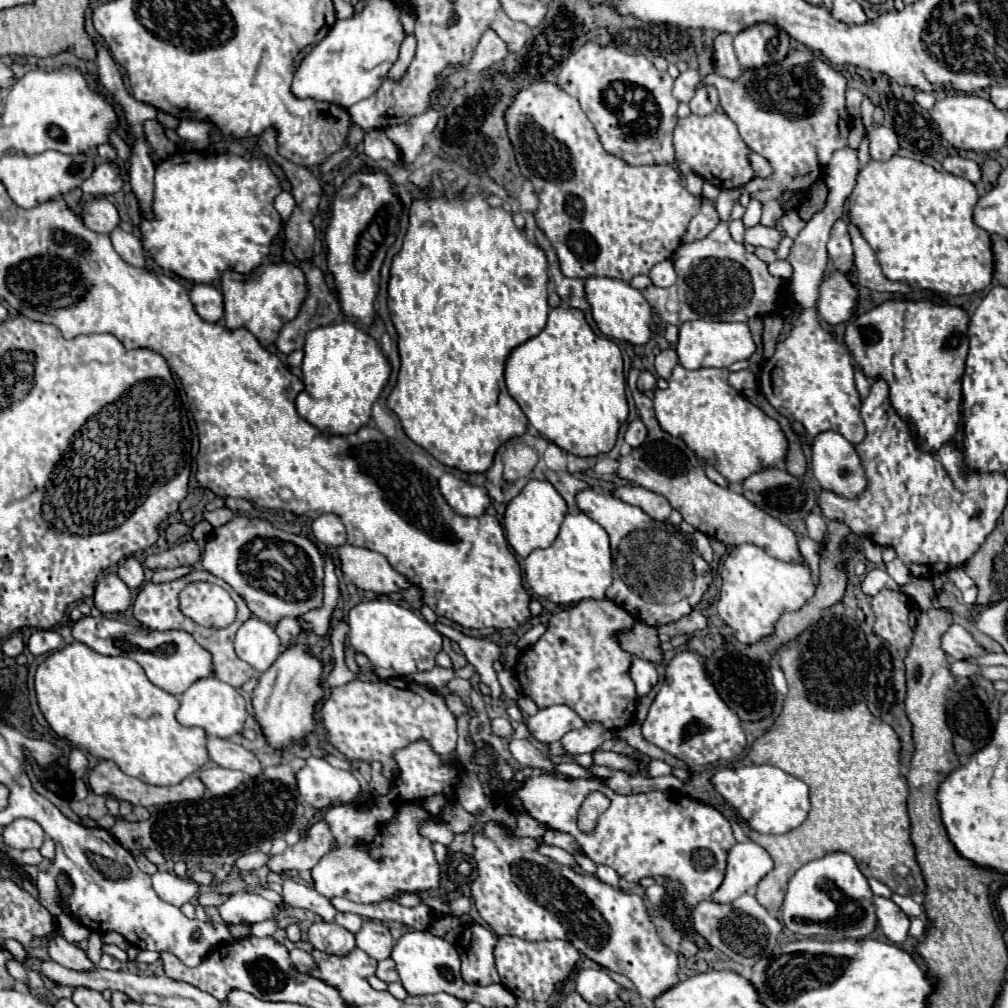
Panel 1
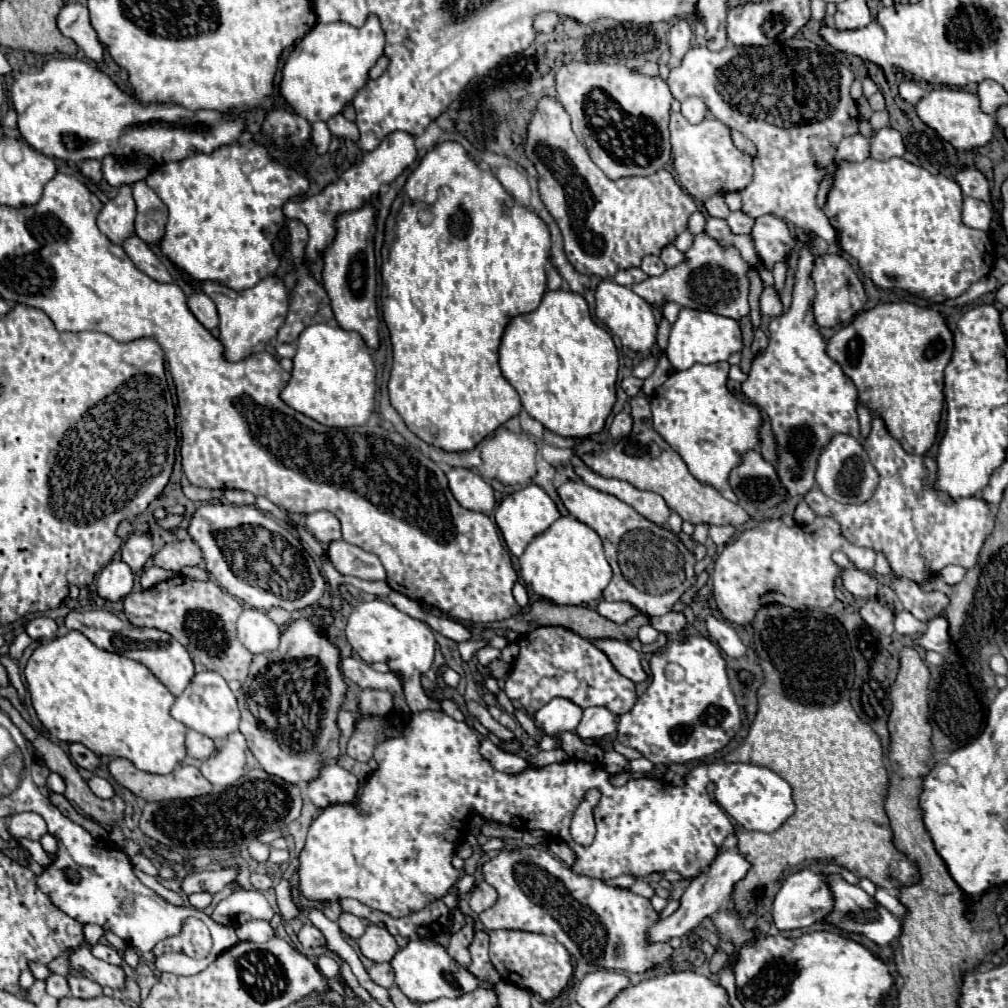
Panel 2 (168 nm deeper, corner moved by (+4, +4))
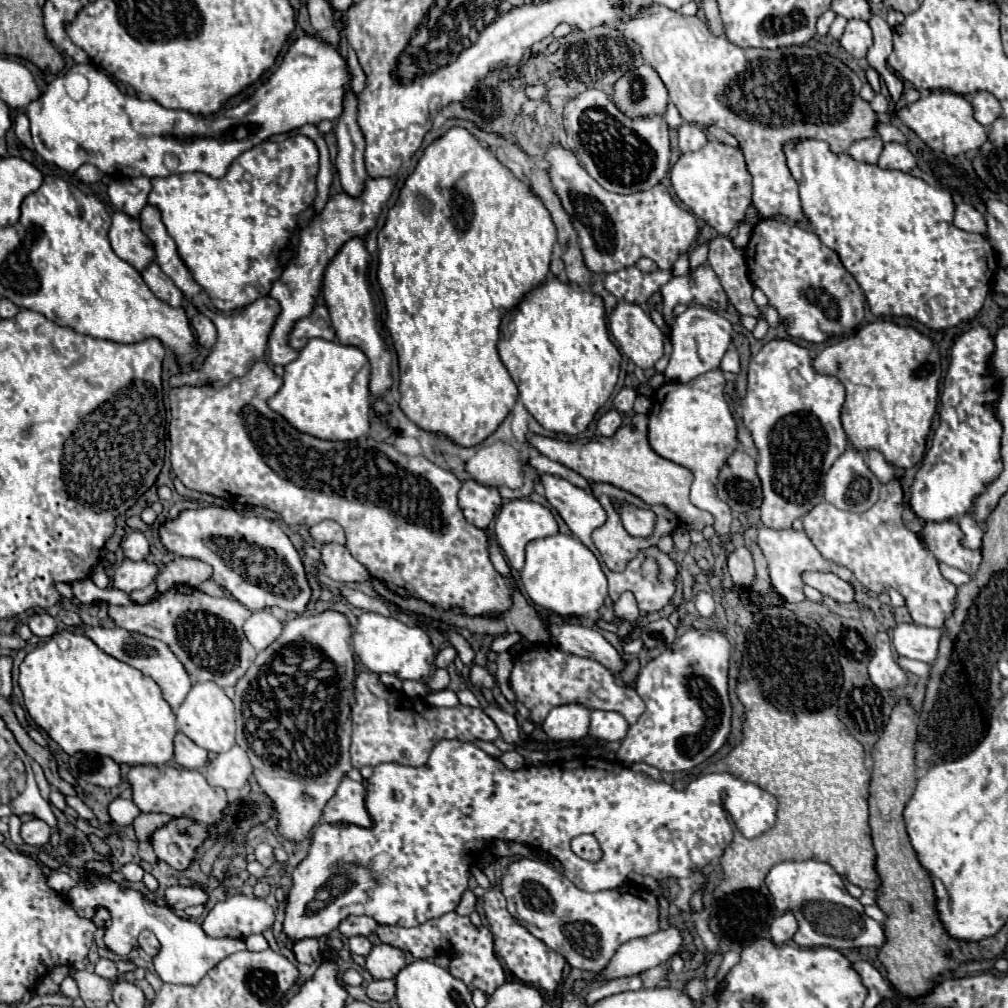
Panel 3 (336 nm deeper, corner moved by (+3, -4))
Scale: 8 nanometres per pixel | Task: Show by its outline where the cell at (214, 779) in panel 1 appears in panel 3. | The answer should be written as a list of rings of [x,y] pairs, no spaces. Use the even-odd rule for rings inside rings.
[[[234,745],[230,751],[220,753],[212,761],[208,761],[204,775],[212,787],[242,789],[252,775],[252,765],[248,761],[248,755],[238,745]]]

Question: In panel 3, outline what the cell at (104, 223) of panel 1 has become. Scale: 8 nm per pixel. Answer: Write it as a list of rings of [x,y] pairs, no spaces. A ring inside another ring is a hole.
[[[122,211],[112,215],[110,243],[116,255],[138,271],[144,271],[154,261],[154,247],[150,247],[150,239],[142,233],[140,223]]]

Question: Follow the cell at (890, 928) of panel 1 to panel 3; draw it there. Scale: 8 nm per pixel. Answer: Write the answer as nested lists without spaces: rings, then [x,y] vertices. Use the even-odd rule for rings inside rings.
[[[784,861],[774,865],[766,875],[766,887],[774,899],[776,911],[782,915],[794,911],[798,919],[798,931],[794,933],[794,943],[798,947],[834,947],[854,949],[854,947],[880,947],[886,937],[880,923],[864,915],[864,907],[846,889],[842,877],[822,861]]]

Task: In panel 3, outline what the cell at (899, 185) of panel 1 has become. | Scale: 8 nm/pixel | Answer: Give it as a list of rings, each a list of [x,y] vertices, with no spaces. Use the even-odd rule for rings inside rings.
[[[792,139],[784,145],[784,155],[786,155],[786,163],[788,163],[788,169],[792,173],[792,177],[798,181],[798,189],[800,189],[800,201],[802,201],[802,211],[808,219],[808,225],[810,229],[820,237],[820,241],[834,249],[838,255],[840,255],[840,261],[842,265],[854,275],[854,279],[860,283],[860,287],[864,289],[864,295],[866,295],[866,303],[870,307],[870,311],[876,315],[876,317],[910,317],[910,319],[916,319],[918,323],[926,325],[928,329],[932,331],[944,331],[944,329],[950,329],[950,327],[956,327],[958,323],[962,321],[968,321],[972,319],[984,305],[988,293],[991,292],[991,283],[996,271],[998,271],[998,261],[996,261],[996,255],[994,255],[994,249],[990,247],[988,239],[984,235],[978,235],[978,233],[966,233],[958,227],[954,227],[952,223],[952,217],[954,217],[954,201],[950,197],[948,191],[944,189],[936,189],[932,185],[928,185],[926,181],[918,179],[918,177],[912,177],[908,173],[902,173],[902,171],[884,171],[880,169],[878,165],[866,165],[866,163],[858,163],[854,161],[848,153],[832,153],[830,145],[826,141],[816,141],[816,139]],[[932,301],[938,301],[936,307],[932,307]]]

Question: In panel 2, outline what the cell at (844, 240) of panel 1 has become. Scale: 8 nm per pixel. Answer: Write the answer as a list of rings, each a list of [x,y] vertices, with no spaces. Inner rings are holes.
[[[787,39],[769,47],[735,47],[727,45],[723,51],[709,51],[707,47],[691,47],[677,69],[671,69],[667,79],[671,93],[677,101],[691,95],[701,97],[715,119],[727,123],[735,131],[741,131],[757,147],[753,161],[755,173],[751,183],[741,191],[743,211],[751,217],[777,215],[787,219],[799,229],[809,229],[825,239],[829,245],[839,243],[839,231],[829,223],[827,215],[815,205],[819,181],[825,175],[825,167],[833,163],[837,143],[859,131],[859,111],[849,95],[853,73],[835,59],[833,53],[821,49],[807,39]]]

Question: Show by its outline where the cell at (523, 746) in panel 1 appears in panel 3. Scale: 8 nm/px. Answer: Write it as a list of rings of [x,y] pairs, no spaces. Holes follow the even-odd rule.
[[[358,673],[356,705],[352,707],[352,765],[356,769],[378,763],[402,763],[422,767],[432,747],[442,739],[464,743],[496,741],[500,737],[494,721],[480,707],[432,707],[420,697],[408,697],[402,691],[386,687],[376,673]]]

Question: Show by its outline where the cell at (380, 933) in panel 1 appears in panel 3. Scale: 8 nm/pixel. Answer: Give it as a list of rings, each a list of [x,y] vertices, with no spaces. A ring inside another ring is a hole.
[[[378,945],[366,957],[366,969],[374,979],[394,979],[406,967],[406,957],[392,945]]]

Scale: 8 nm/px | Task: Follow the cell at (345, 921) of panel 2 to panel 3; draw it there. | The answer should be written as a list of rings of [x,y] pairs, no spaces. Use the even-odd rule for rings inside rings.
[[[350,937],[348,939],[348,947],[354,955],[360,955],[360,957],[366,957],[372,949],[372,943],[366,939],[366,937]]]

